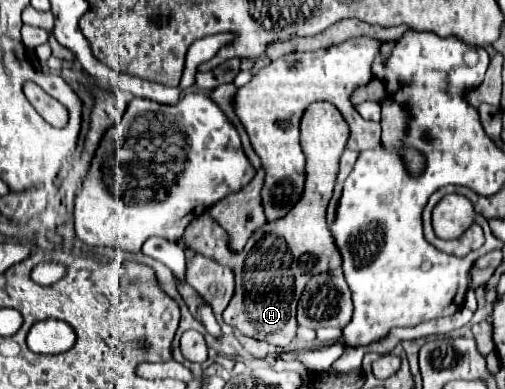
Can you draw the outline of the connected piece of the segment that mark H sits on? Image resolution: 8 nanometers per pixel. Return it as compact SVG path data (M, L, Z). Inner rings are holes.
M322 101L322 103L312 103L306 107L306 111L300 119L300 145L302 145L302 153L306 157L306 185L304 185L302 197L296 201L294 209L290 209L290 213L286 213L286 217L280 217L278 221L270 221L262 229L256 229L252 233L252 237L248 239L246 247L242 249L242 253L236 253L230 249L228 233L222 227L218 227L216 221L210 221L206 215L200 215L198 219L194 219L186 227L182 241L180 241L180 247L184 251L192 249L198 255L214 257L216 261L230 265L230 269L234 271L236 291L234 291L230 305L224 311L224 321L228 325L232 325L234 329L242 331L244 335L266 341L266 343L274 341L274 345L286 347L294 339L296 305L298 305L298 299L300 299L300 293L302 293L306 281L316 273L324 273L328 269L336 269L342 265L340 253L338 253L334 239L332 239L328 225L326 225L326 205L328 205L332 189L334 189L334 179L338 173L338 161L340 161L340 155L344 151L346 139L348 139L348 125L332 103ZM288 237L296 237L296 249L292 247L292 243L288 243Z

